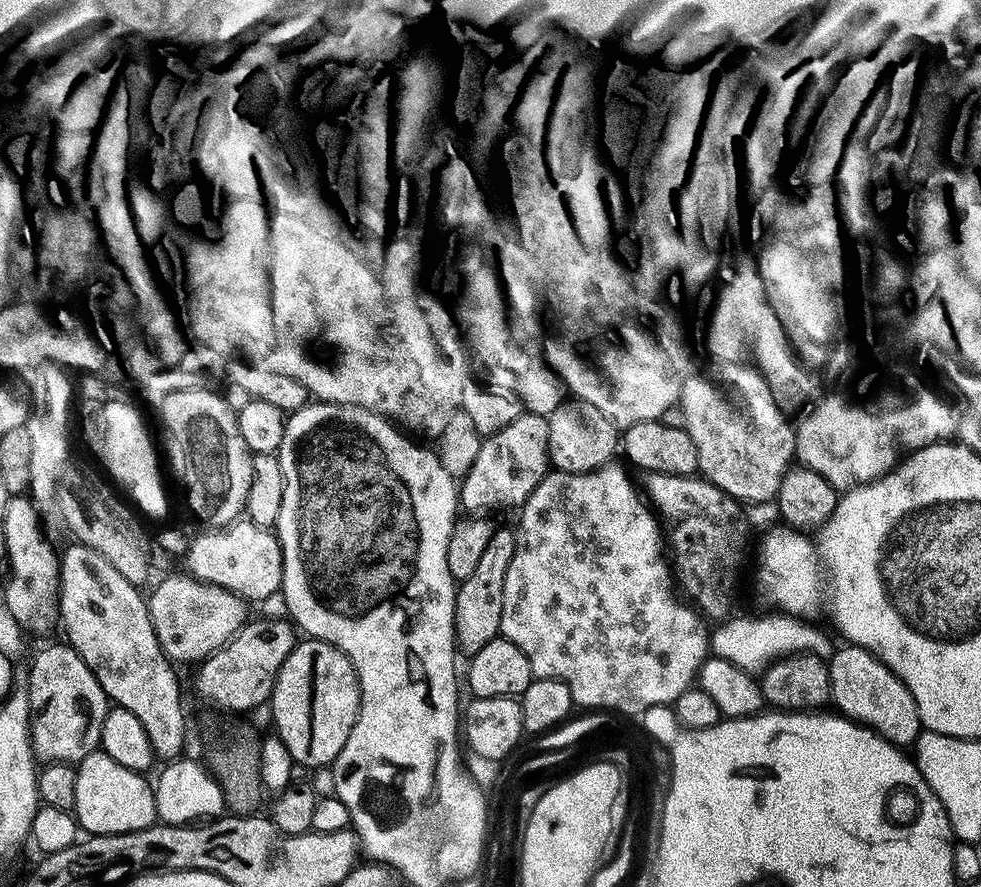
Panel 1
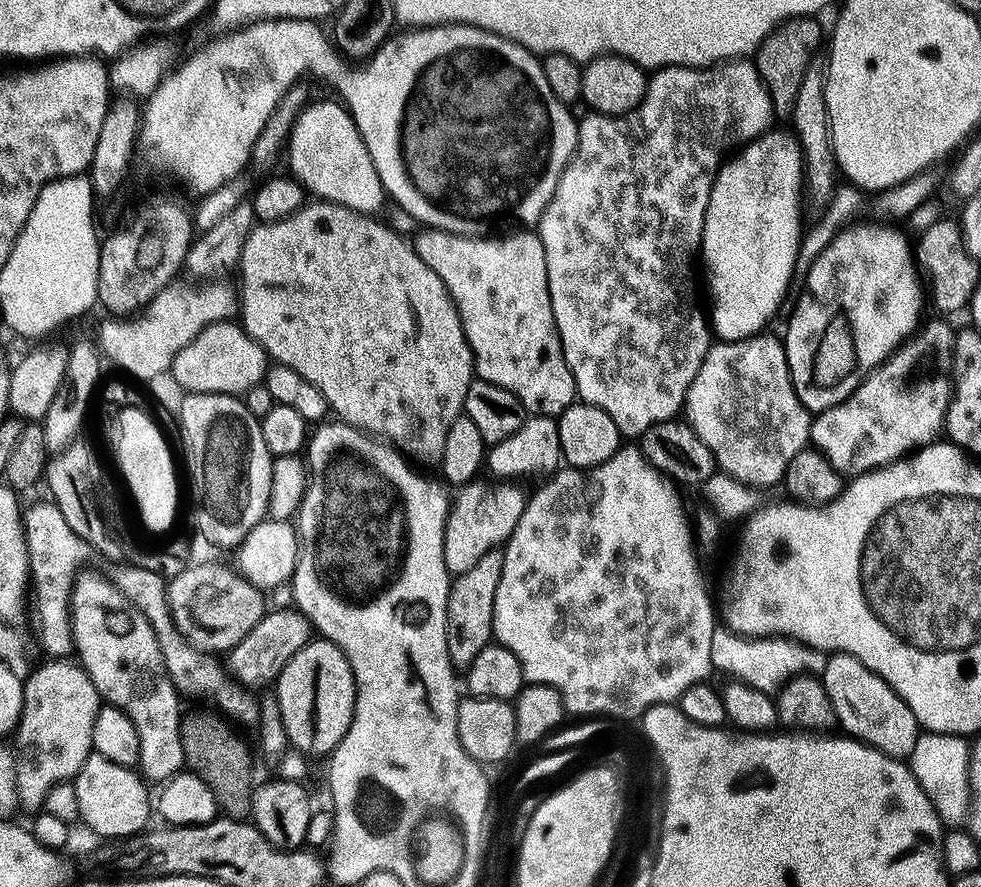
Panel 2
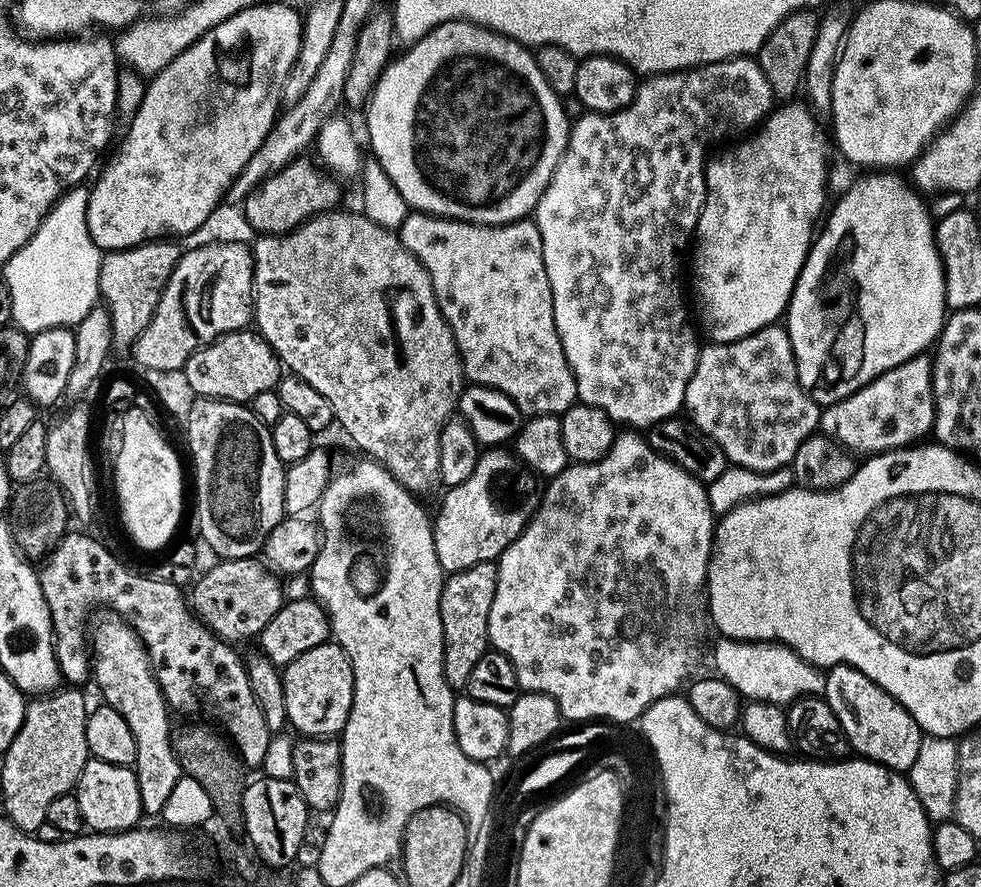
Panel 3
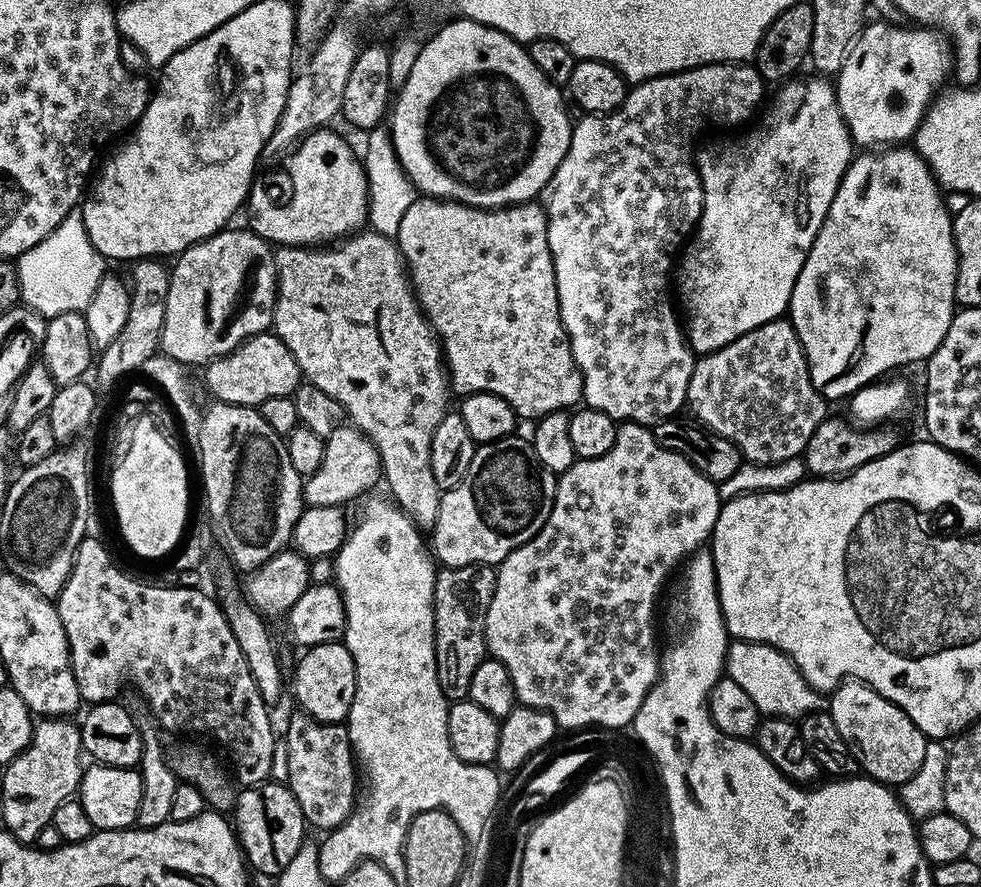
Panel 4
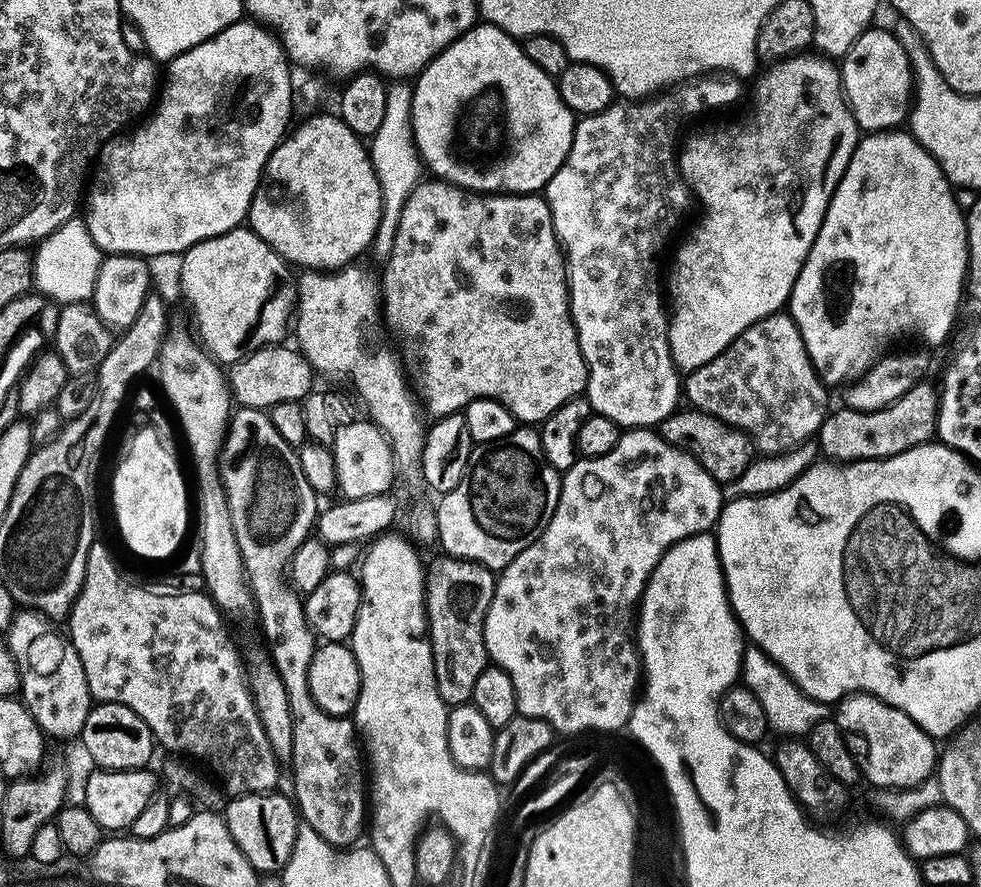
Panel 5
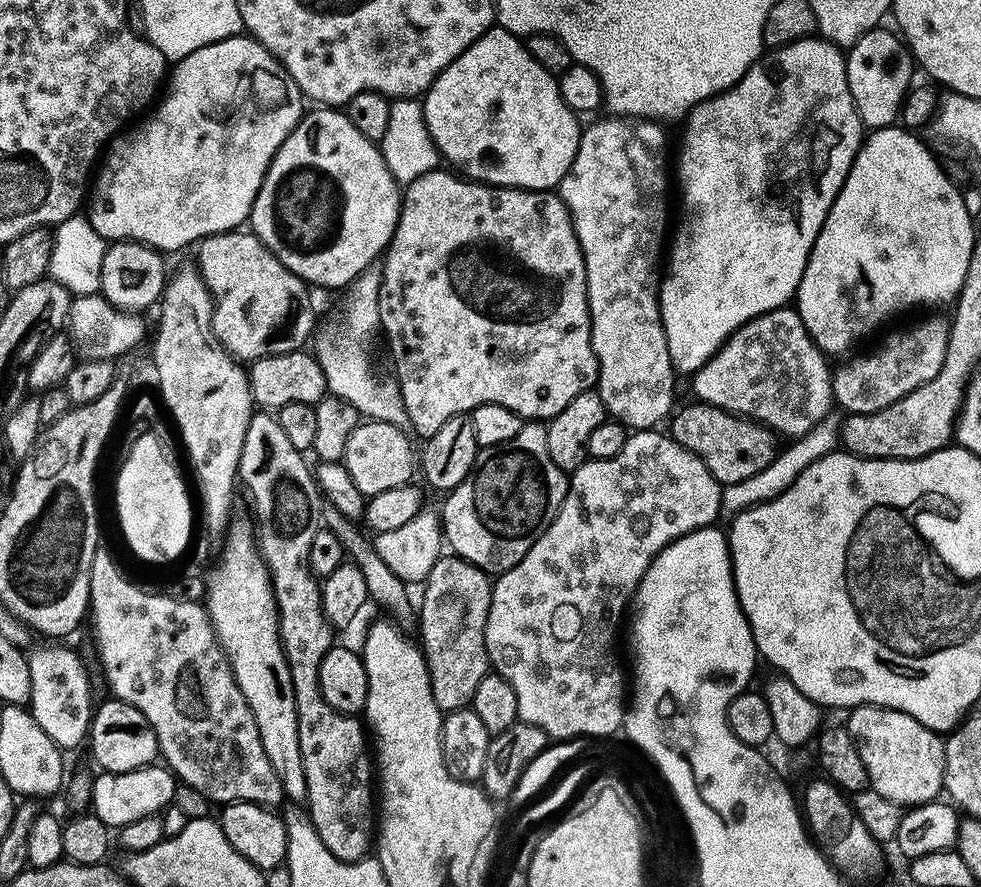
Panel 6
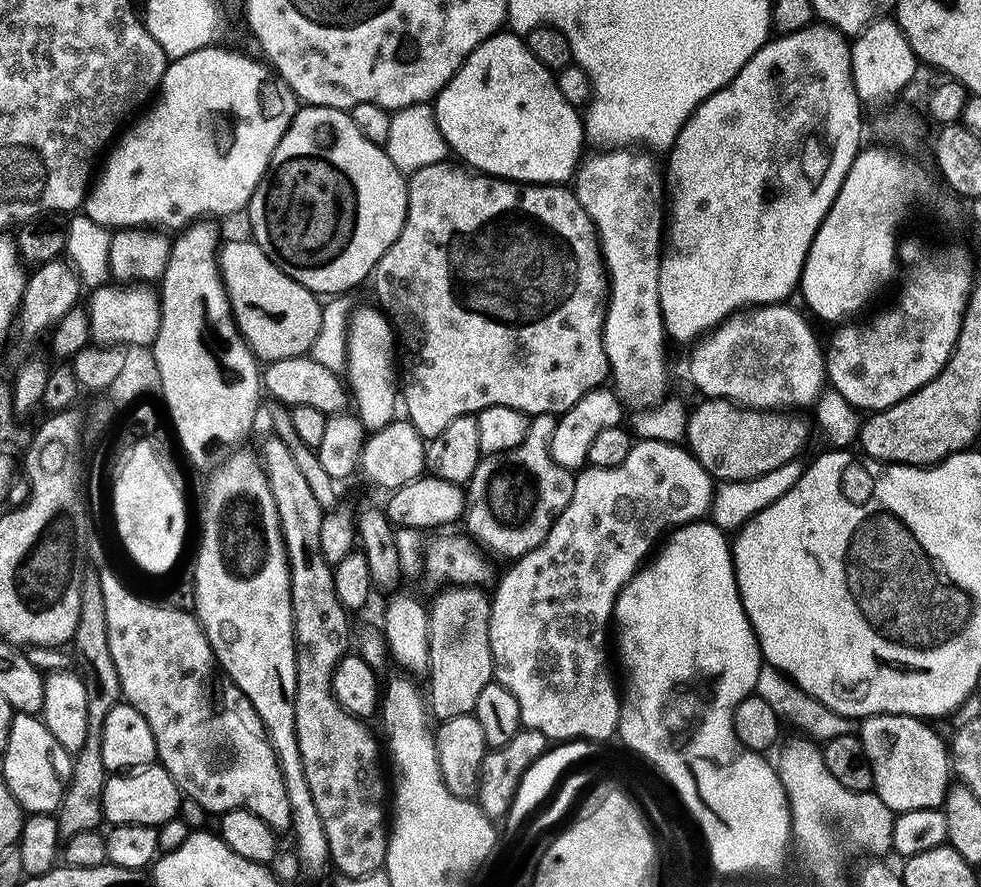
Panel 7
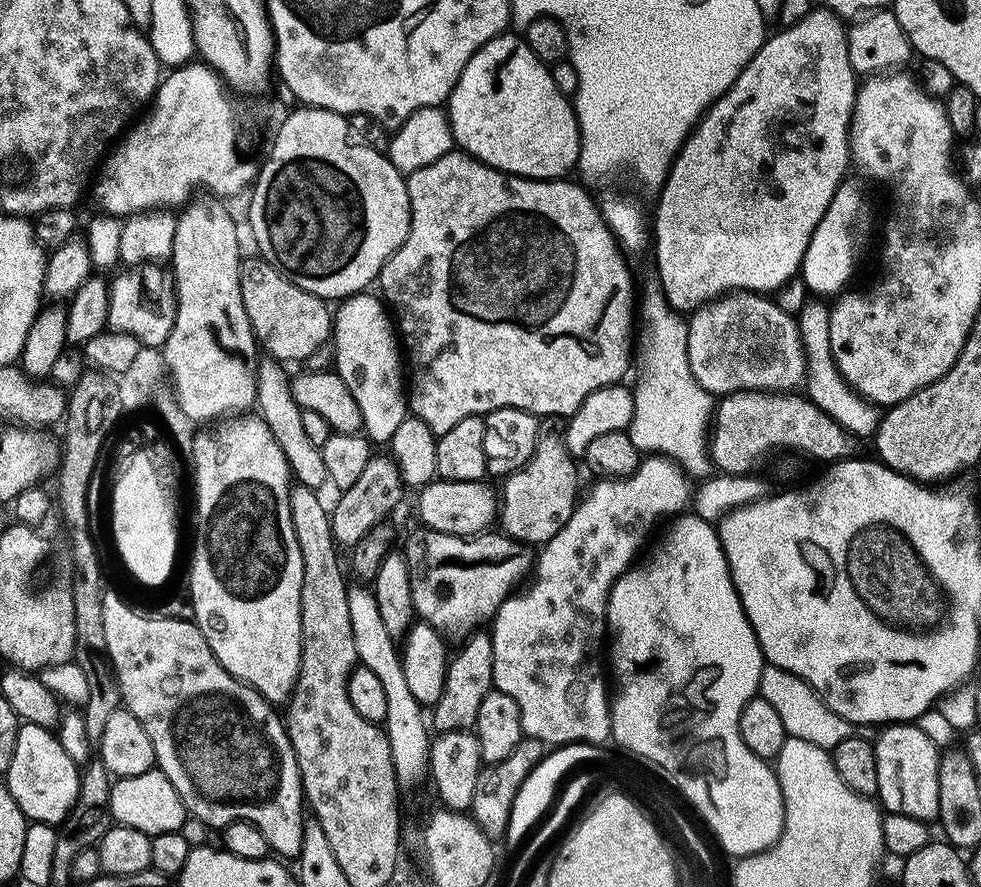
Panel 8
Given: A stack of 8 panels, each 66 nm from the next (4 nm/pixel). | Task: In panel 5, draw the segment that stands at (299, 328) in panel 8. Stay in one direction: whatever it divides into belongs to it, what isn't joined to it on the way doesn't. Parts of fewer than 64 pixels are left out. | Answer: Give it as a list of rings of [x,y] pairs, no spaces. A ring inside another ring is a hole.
[[[241,226],[221,236],[206,238],[183,253],[181,260],[184,261],[180,264],[180,292],[192,303],[192,308],[196,311],[197,333],[195,332],[195,335],[198,337],[199,343],[202,345],[204,351],[207,352],[213,360],[219,362],[221,365],[231,366],[238,363],[239,360],[243,360],[244,357],[249,356],[251,352],[257,352],[260,348],[270,348],[274,344],[281,343],[281,341],[285,339],[283,336],[286,335],[287,332],[289,335],[290,325],[293,323],[294,309],[296,307],[296,285],[294,283],[294,276],[288,273],[290,268],[285,260],[283,260],[257,232],[253,232],[251,227]]]

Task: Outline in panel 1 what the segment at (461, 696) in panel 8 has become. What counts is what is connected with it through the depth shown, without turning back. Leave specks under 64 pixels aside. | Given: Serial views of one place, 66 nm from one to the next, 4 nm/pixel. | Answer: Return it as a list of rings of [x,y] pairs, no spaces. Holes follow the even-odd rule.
[[[497,527],[490,542],[486,542],[486,550],[482,550],[482,558],[478,558],[478,566],[474,566],[470,578],[459,581],[454,602],[454,630],[456,647],[463,655],[465,652],[465,657],[478,654],[486,642],[500,636],[502,590],[506,586],[506,570],[510,570],[510,558],[514,558],[515,549],[515,531],[511,527]]]

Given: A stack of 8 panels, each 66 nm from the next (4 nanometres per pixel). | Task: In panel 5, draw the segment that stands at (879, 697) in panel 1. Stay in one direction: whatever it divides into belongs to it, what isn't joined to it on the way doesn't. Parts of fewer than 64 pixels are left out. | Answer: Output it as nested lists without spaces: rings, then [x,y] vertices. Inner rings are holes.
[[[868,692],[845,696],[834,708],[836,724],[844,732],[850,754],[860,767],[861,777],[877,788],[913,788],[935,773],[938,744],[902,710],[882,702]]]

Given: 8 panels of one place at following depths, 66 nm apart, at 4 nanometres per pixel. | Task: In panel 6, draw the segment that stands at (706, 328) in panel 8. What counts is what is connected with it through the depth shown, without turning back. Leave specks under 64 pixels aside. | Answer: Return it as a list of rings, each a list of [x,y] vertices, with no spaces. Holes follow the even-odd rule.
[[[792,306],[776,308],[761,316],[755,316],[730,336],[710,359],[691,377],[695,399],[702,404],[718,406],[736,416],[765,424],[781,437],[805,436],[818,422],[822,422],[833,411],[832,374],[828,361],[819,346],[807,332],[797,309]]]

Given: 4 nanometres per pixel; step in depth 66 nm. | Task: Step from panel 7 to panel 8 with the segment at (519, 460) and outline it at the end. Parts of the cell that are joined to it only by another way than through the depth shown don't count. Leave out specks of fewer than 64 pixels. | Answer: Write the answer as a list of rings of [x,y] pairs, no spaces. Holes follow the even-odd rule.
[[[545,416],[539,421],[539,426],[540,434],[530,458],[516,472],[503,477],[504,489],[501,487],[498,492],[498,524],[504,527],[503,535],[525,546],[542,546],[554,538],[578,503],[577,461],[564,445],[561,421],[555,416]]]

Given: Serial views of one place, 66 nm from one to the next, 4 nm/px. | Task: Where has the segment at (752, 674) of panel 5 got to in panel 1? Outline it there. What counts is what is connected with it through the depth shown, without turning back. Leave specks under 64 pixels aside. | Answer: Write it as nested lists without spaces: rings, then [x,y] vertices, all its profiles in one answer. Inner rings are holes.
[[[780,610],[769,611],[762,616],[731,616],[717,623],[709,633],[709,649],[715,656],[725,658],[740,669],[746,669],[753,674],[768,667],[772,661],[794,653],[812,653],[825,660],[832,658],[836,644],[824,632]]]

